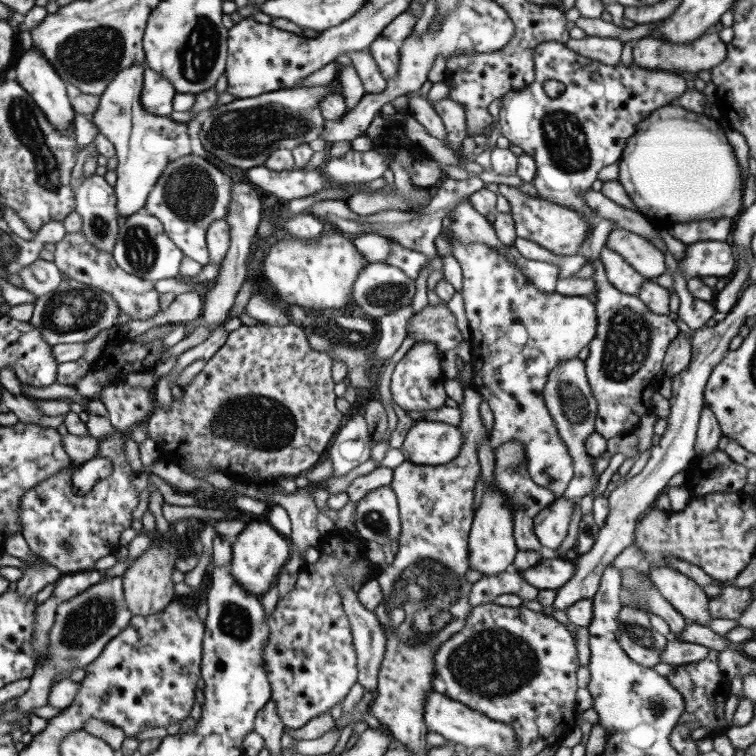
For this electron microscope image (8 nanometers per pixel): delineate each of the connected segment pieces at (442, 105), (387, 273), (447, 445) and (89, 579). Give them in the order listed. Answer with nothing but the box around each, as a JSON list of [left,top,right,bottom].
[[431,97,468,154],[351,263,415,320],[400,419,463,465],[52,569,104,603]]

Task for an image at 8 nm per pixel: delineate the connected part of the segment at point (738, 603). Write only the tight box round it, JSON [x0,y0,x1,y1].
[709,586,755,619]

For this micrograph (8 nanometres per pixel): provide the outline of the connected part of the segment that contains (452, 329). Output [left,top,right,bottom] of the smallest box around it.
[407,301,463,353]

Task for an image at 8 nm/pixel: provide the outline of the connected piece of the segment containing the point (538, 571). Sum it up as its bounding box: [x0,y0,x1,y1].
[518,557,575,590]

